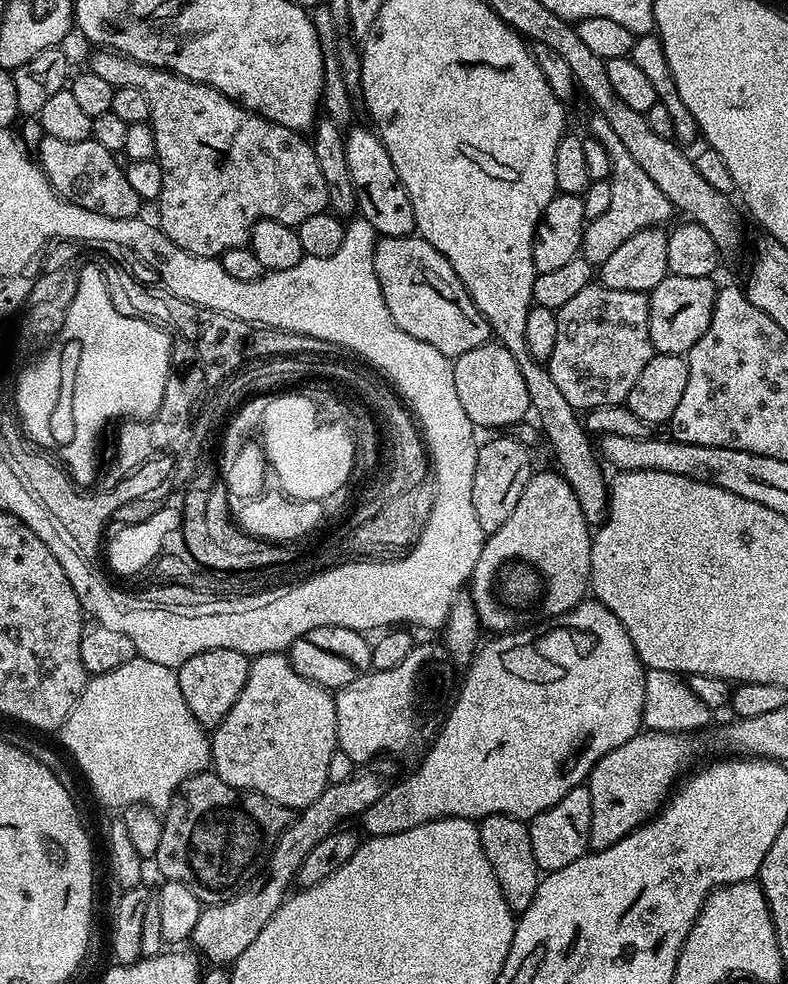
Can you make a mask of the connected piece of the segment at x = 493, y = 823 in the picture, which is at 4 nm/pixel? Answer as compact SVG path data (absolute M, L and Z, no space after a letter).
M490 814L479 821L480 845L484 856L498 878L498 886L502 886L502 894L513 914L519 914L534 902L534 894L538 890L542 873L538 862L534 862L534 846L530 846L530 830L527 823L506 814Z

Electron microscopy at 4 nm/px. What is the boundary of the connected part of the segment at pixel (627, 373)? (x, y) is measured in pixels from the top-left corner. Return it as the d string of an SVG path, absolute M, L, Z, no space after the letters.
M593 282L570 302L566 302L566 306L555 309L555 314L558 338L554 342L554 354L550 354L546 367L558 390L562 390L566 402L570 402L570 406L577 410L624 404L630 390L634 390L634 382L638 382L638 374L642 374L646 362L650 362L654 354L650 342L648 296L634 290L614 290L605 284Z

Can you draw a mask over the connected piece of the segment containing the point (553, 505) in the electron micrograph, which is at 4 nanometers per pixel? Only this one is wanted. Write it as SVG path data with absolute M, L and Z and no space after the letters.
M533 471L530 482L526 482L526 490L522 490L522 498L518 498L518 506L510 514L510 518L502 525L502 530L491 533L485 539L482 546L482 554L478 558L478 566L474 566L470 581L470 599L476 604L476 613L480 618L481 625L488 628L492 634L503 634L514 632L521 627L522 622L532 622L528 620L544 620L555 618L566 614L574 606L578 606L580 601L589 595L592 582L592 537L593 529L590 527L588 519L582 514L582 506L578 506L578 498L574 498L574 490L570 490L570 482L566 477L560 475L559 471L540 472Z

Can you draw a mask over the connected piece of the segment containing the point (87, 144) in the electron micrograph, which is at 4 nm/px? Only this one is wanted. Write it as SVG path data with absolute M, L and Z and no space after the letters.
M42 138L38 163L50 182L50 186L63 200L106 214L110 218L136 218L141 215L142 201L138 194L126 182L122 164L106 146L98 146L94 139L82 142L58 142L58 138Z

